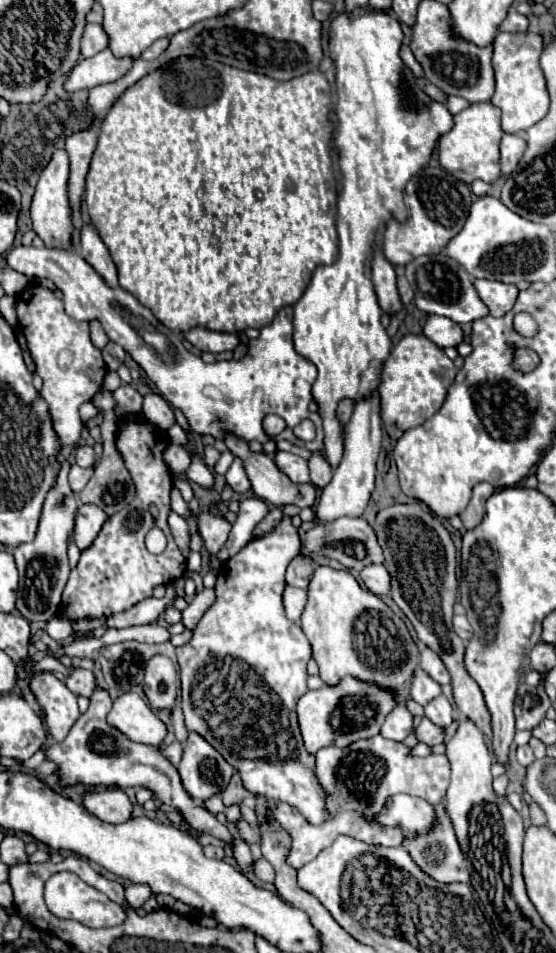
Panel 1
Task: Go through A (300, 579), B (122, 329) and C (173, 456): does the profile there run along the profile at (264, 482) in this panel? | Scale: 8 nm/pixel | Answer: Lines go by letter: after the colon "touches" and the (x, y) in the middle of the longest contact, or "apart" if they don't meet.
A: apart
B: touches (236, 435)
C: apart

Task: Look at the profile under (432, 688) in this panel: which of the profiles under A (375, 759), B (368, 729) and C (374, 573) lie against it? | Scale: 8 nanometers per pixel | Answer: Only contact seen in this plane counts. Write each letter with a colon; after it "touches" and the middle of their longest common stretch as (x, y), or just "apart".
A: apart
B: apart
C: apart

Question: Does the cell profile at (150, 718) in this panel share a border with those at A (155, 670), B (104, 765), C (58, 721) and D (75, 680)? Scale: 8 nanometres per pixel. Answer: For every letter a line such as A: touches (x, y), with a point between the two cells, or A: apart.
A: touches (146, 700)
B: touches (124, 733)
C: apart
D: apart

